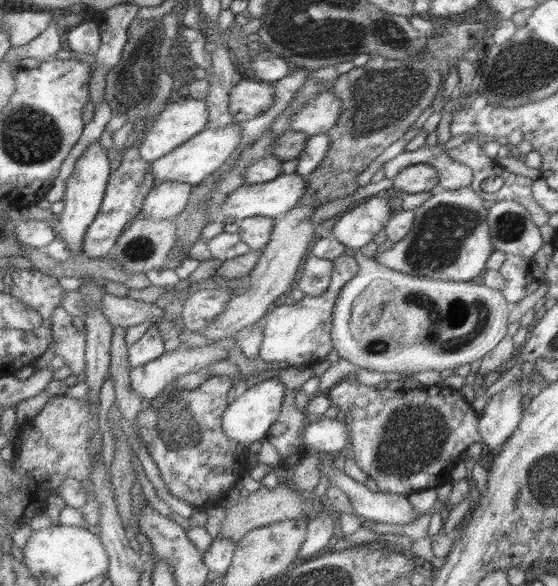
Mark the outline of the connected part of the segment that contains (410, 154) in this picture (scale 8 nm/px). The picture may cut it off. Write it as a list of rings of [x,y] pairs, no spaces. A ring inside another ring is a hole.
[[[423,144],[411,151],[403,150],[395,158],[384,162],[381,167],[384,170],[384,178],[392,180],[403,168],[419,163],[432,166],[438,172],[437,190],[469,191],[472,170],[460,162],[455,162],[448,155],[448,150],[441,149],[439,144]]]

